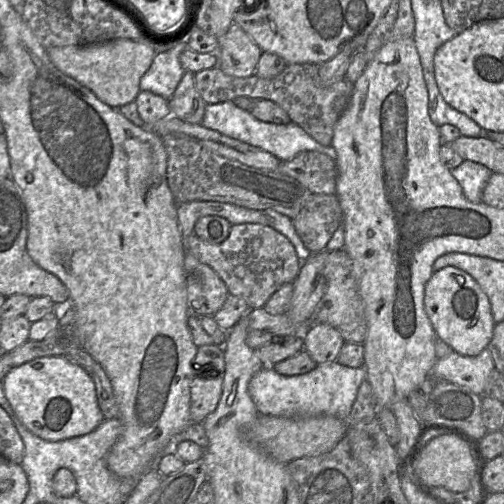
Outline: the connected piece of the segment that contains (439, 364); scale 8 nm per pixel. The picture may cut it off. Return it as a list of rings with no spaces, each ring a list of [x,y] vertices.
[[[488,348],[474,357],[463,356],[455,351],[440,358],[434,365],[432,376],[468,388],[477,395],[483,395],[486,380],[495,365]]]

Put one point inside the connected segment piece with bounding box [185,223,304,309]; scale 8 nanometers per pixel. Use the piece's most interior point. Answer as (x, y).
(254, 260)

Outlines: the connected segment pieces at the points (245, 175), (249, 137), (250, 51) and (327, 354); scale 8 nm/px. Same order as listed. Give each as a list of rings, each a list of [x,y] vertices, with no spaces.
[[[167,134],[161,139],[167,154],[167,182],[176,205],[191,201],[217,201],[254,210],[273,209],[293,219],[312,194],[290,176],[218,155],[188,136]]]
[[[232,100],[221,103],[207,104],[201,125],[220,132],[223,135],[240,140],[252,146],[265,150],[280,161],[294,158],[303,151],[317,151],[336,160],[336,151],[330,146],[324,146],[312,138],[301,126],[291,121],[288,124],[277,124],[257,119],[248,110],[238,107]]]
[[[232,23],[228,31],[219,38],[218,66],[230,76],[248,77],[256,73],[258,61],[262,54],[260,47],[251,37],[236,23]]]
[[[313,323],[304,333],[304,350],[317,363],[331,362],[345,343],[341,333],[325,323]]]

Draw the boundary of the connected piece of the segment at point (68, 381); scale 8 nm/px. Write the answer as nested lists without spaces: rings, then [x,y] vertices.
[[[37,357],[11,368],[2,380],[15,415],[36,436],[61,441],[90,433],[104,420],[92,377],[65,357]]]

